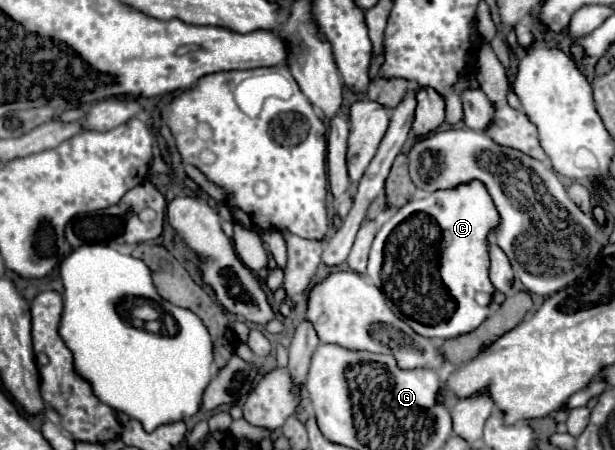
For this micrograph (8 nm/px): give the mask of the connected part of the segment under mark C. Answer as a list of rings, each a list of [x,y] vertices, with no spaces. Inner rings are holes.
[[[472,180],[452,190],[436,190],[422,200],[412,200],[406,206],[398,208],[392,218],[380,228],[372,244],[372,256],[368,264],[382,262],[380,278],[382,292],[394,304],[394,308],[402,314],[404,322],[412,326],[414,332],[428,338],[450,340],[462,334],[476,330],[488,316],[488,308],[476,302],[478,294],[488,292],[492,296],[494,286],[488,278],[490,266],[490,236],[498,228],[500,216],[498,210],[480,180]]]

